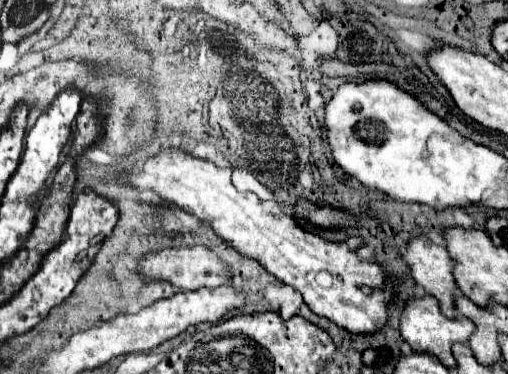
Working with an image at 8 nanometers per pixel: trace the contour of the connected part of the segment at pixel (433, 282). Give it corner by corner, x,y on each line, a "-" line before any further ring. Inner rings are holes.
417,236
409,240
403,252
403,260
409,264
413,280
423,286
427,294
439,300
441,312
447,318
453,318
457,314
453,306
457,284
451,274
453,258
449,258
445,246
437,246
425,236

